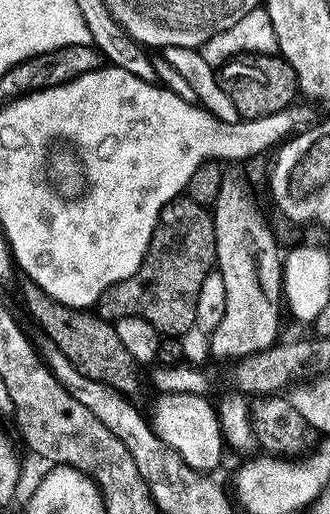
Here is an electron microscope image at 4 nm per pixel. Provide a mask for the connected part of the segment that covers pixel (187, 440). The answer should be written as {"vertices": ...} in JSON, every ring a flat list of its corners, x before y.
{"vertices":[[164,394,157,398,155,412,151,415,152,430,167,447,202,474,210,474,223,462,227,443,223,435,216,405,206,396,191,394]]}

